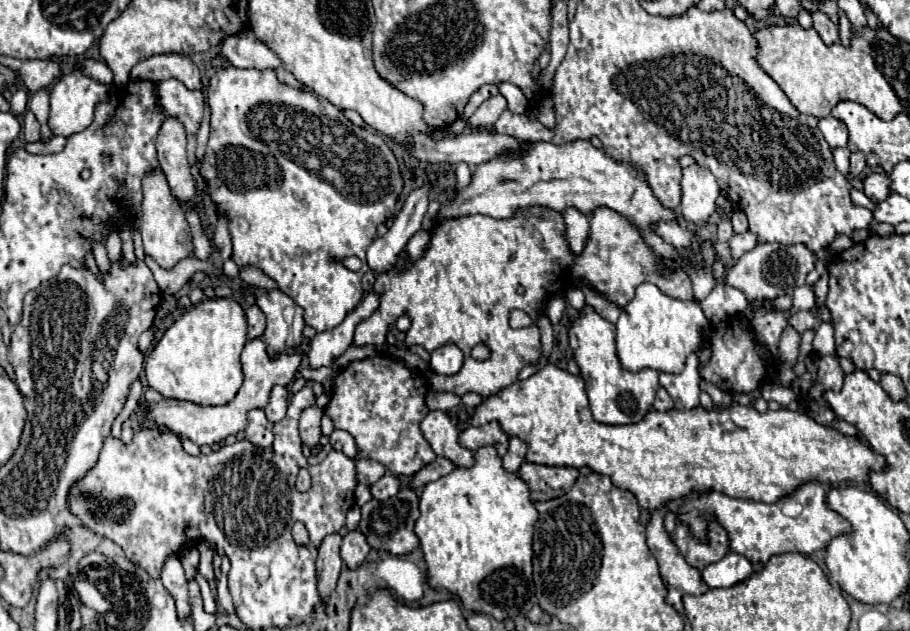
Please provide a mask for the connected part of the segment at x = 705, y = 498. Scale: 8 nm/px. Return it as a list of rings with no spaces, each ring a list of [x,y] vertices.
[[[806,482],[800,488],[796,488],[796,500],[804,506],[800,516],[788,518],[782,514],[782,502],[774,504],[764,504],[764,502],[754,502],[754,500],[740,500],[740,498],[728,498],[726,494],[720,492],[710,492],[702,494],[694,500],[686,500],[682,506],[676,508],[676,520],[696,536],[696,540],[704,540],[708,536],[708,516],[712,516],[726,532],[730,552],[738,552],[746,556],[750,562],[762,562],[766,564],[774,554],[784,554],[784,552],[800,552],[800,554],[812,554],[822,550],[828,540],[840,534],[850,532],[848,520],[842,516],[836,516],[836,512],[828,510],[826,506],[826,488],[820,482]]]

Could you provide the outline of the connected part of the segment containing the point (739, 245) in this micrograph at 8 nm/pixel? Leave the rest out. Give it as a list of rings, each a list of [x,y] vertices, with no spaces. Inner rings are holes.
[[[752,232],[734,234],[732,240],[730,240],[730,250],[732,250],[734,262],[736,262],[740,256],[744,256],[748,250],[756,248],[756,244],[758,244],[758,240],[756,240],[756,236],[752,236]]]

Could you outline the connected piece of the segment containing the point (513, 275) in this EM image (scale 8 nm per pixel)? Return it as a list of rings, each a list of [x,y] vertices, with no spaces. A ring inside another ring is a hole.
[[[532,206],[528,210],[518,210],[512,218],[506,218],[506,220],[494,220],[494,218],[482,216],[482,214],[466,216],[460,220],[446,220],[430,232],[428,248],[424,250],[424,254],[418,260],[408,260],[406,252],[402,252],[398,262],[394,264],[394,268],[378,274],[374,292],[380,296],[380,308],[372,316],[368,316],[368,320],[362,320],[356,326],[354,346],[366,346],[366,344],[380,346],[382,334],[388,332],[388,326],[394,324],[400,316],[408,316],[412,320],[412,326],[406,332],[404,341],[406,346],[422,346],[424,350],[432,352],[438,346],[452,342],[452,344],[460,346],[464,352],[464,366],[460,368],[460,372],[454,376],[439,375],[438,388],[434,386],[432,390],[452,392],[456,396],[462,396],[466,392],[476,392],[480,396],[492,396],[492,394],[498,394],[500,390],[508,388],[510,384],[514,384],[518,380],[520,370],[524,366],[538,364],[540,356],[542,356],[540,328],[536,324],[518,328],[518,330],[512,330],[508,326],[508,318],[514,308],[524,310],[536,322],[536,318],[542,310],[544,298],[548,300],[550,296],[558,296],[560,292],[566,292],[566,288],[570,288],[570,286],[574,288],[580,282],[596,288],[596,292],[600,292],[608,302],[616,304],[618,308],[624,308],[624,304],[628,304],[628,300],[632,300],[636,286],[642,282],[648,282],[648,280],[672,298],[694,300],[690,276],[684,270],[676,270],[676,272],[672,272],[672,276],[664,276],[664,272],[656,272],[656,268],[660,268],[660,264],[668,266],[668,260],[662,256],[656,256],[650,250],[650,246],[644,242],[642,232],[630,220],[624,220],[624,216],[620,216],[618,212],[612,212],[610,208],[596,208],[596,212],[592,212],[590,236],[584,244],[584,250],[578,256],[568,246],[564,216],[560,212],[552,212],[550,208]],[[516,284],[522,284],[526,292],[518,294]],[[476,344],[484,344],[490,350],[490,356],[482,362],[474,360],[470,356],[470,350]]]

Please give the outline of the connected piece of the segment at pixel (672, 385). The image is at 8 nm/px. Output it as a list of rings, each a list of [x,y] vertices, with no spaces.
[[[692,352],[686,360],[686,368],[680,374],[668,374],[660,372],[660,384],[666,388],[666,392],[672,396],[676,410],[692,410],[700,404],[700,362],[698,356]]]

